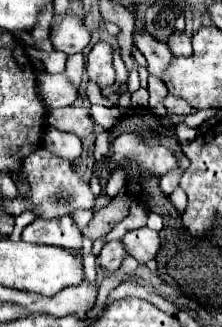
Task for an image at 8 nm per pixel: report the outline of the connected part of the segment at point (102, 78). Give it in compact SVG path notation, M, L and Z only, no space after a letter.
M98 42L88 58L86 58L86 72L92 82L96 82L102 90L110 88L116 82L116 72L112 66L112 46L108 42Z

